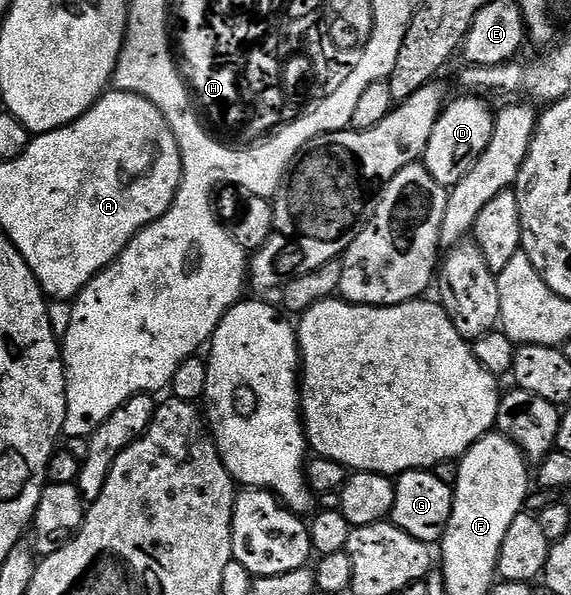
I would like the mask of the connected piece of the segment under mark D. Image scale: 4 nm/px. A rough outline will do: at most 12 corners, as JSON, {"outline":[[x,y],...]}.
{"outline":[[477,94],[450,99],[423,163],[446,190],[479,162],[494,109]]}

